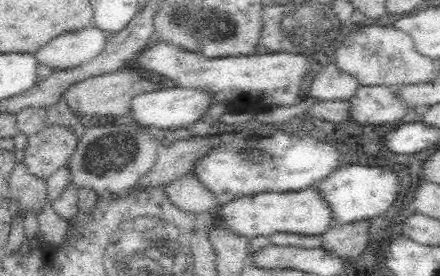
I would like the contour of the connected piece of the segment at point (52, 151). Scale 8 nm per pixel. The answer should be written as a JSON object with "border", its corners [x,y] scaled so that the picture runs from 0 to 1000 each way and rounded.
{"border":[[[107,453],[93,478],[64,493],[52,587],[66,627],[105,652],[134,609],[152,605],[173,514],[170,486],[150,460]]]}

